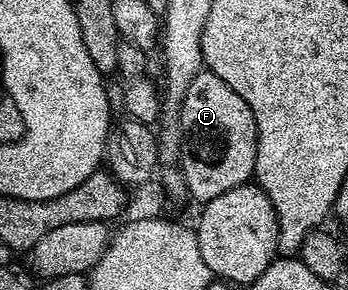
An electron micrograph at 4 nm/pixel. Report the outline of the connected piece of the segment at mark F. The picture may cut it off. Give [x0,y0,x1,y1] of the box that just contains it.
[180,70,258,202]

